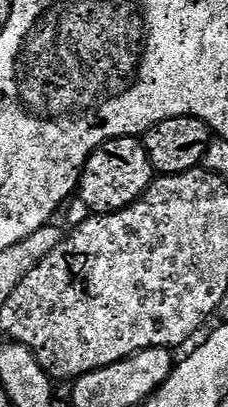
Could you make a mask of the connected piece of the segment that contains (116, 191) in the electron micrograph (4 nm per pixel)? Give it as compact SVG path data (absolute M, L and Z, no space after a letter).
M128 137L126 139L110 139L104 143L87 159L87 165L83 170L83 177L79 180L78 198L83 198L83 203L95 213L110 213L121 211L130 203L136 203L140 197L147 192L153 182L153 168L147 156L147 150L143 148L138 138Z

